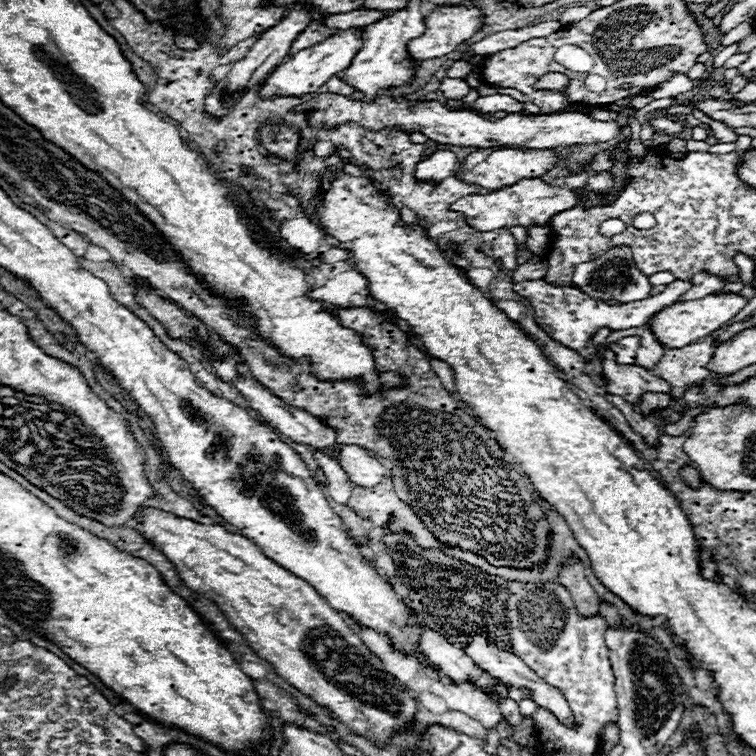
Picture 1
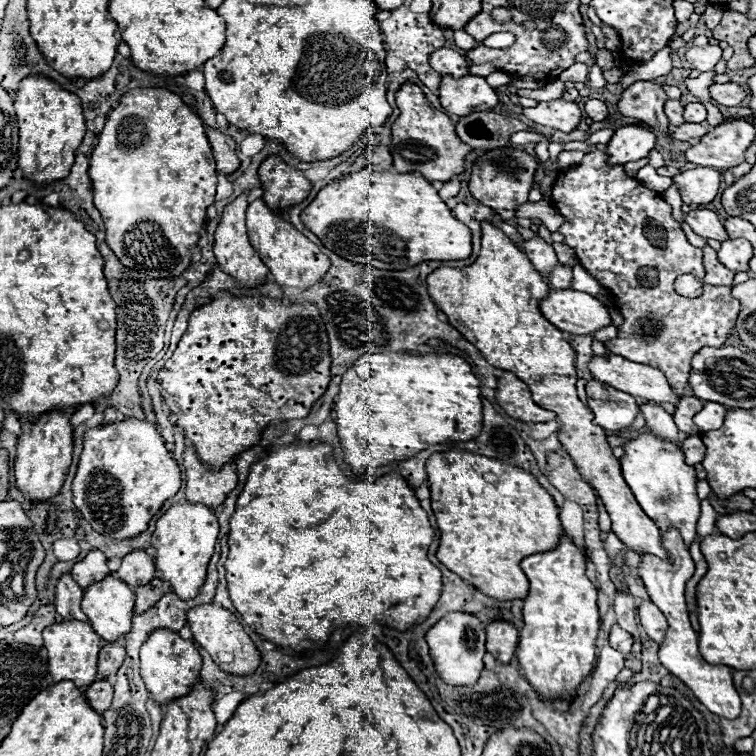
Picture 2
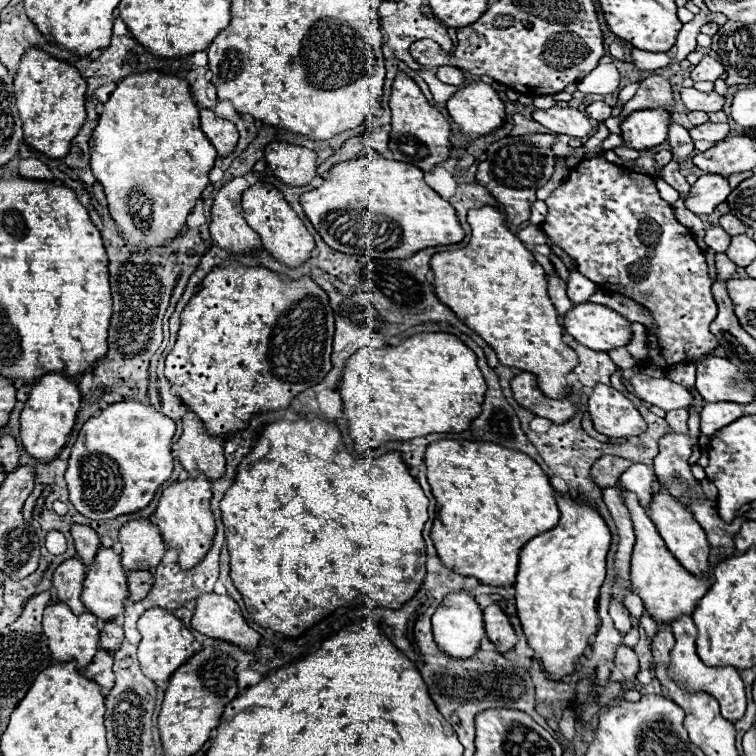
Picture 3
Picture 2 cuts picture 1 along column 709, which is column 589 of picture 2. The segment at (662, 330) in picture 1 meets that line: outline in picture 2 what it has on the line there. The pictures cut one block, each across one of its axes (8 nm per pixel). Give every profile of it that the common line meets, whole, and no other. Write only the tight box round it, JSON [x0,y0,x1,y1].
[540,290,612,336]

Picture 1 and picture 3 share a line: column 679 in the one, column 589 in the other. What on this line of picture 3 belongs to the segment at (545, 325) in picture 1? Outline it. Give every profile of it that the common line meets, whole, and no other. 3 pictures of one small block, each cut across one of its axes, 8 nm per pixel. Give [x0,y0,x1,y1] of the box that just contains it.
[568,272,598,304]

